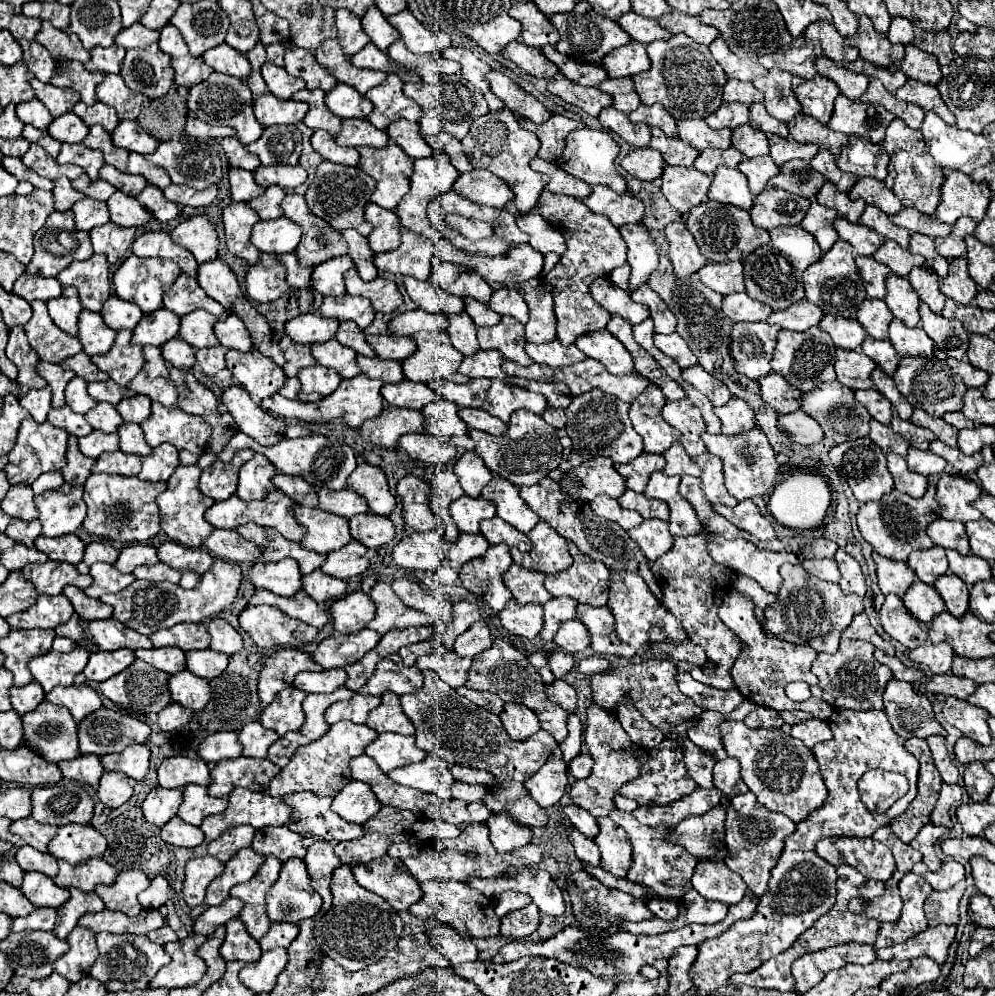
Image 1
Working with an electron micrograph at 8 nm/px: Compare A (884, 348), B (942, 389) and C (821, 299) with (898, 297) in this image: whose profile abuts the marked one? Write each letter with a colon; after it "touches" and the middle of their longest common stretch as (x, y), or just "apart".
A: apart
B: apart
C: apart

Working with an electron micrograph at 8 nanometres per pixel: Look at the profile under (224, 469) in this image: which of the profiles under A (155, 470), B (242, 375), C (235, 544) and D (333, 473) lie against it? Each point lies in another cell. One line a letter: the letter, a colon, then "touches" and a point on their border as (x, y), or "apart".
A: apart
B: apart
C: apart
D: touches (235, 453)

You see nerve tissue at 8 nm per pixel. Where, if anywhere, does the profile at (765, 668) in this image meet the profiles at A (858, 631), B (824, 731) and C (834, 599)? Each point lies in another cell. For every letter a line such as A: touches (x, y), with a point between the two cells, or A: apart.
A: apart
B: touches (819, 719)
C: touches (792, 642)

